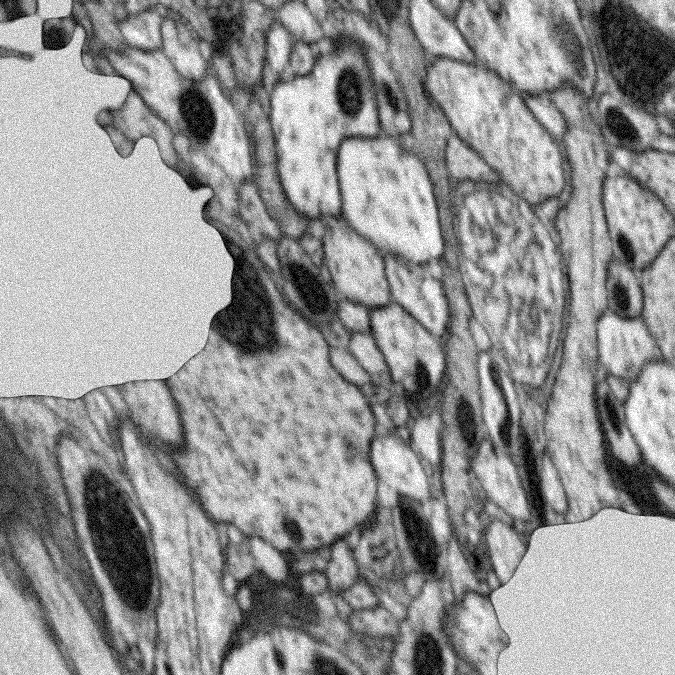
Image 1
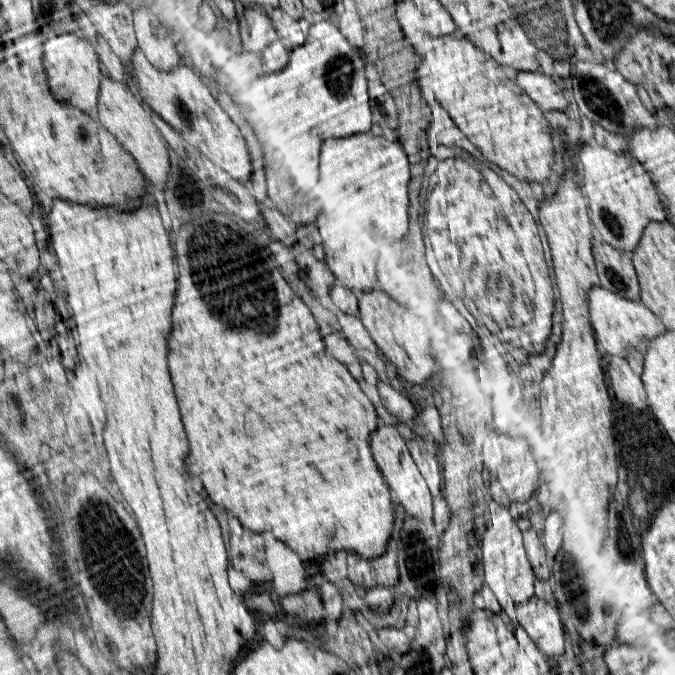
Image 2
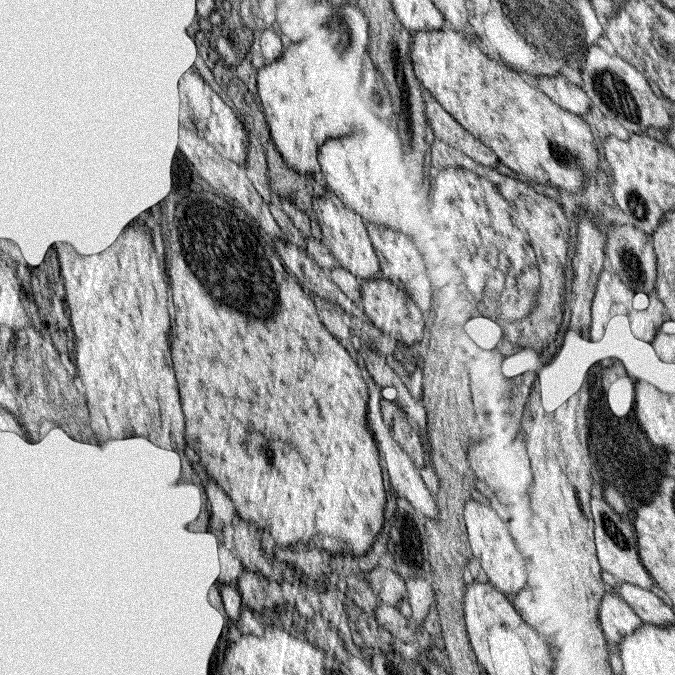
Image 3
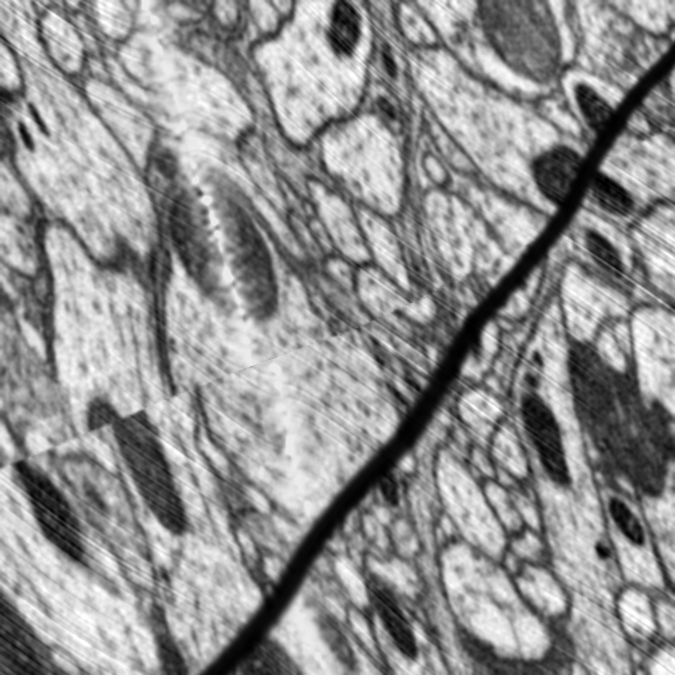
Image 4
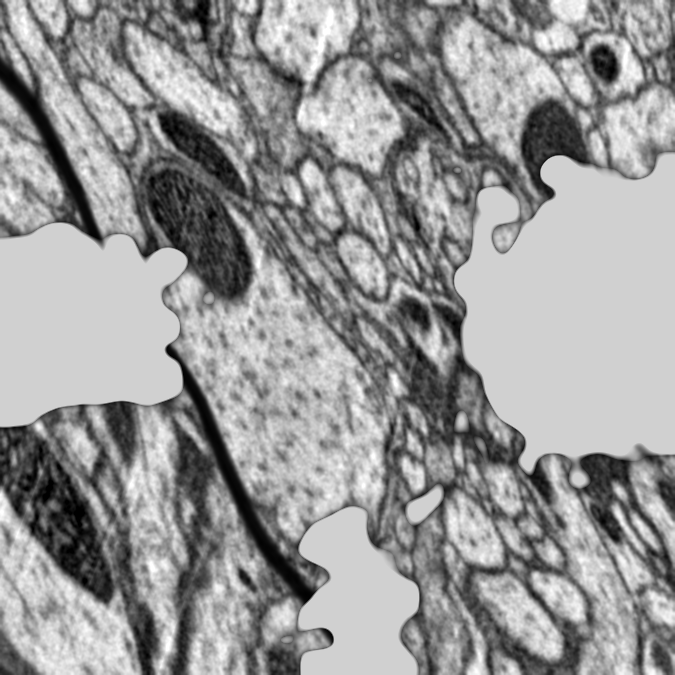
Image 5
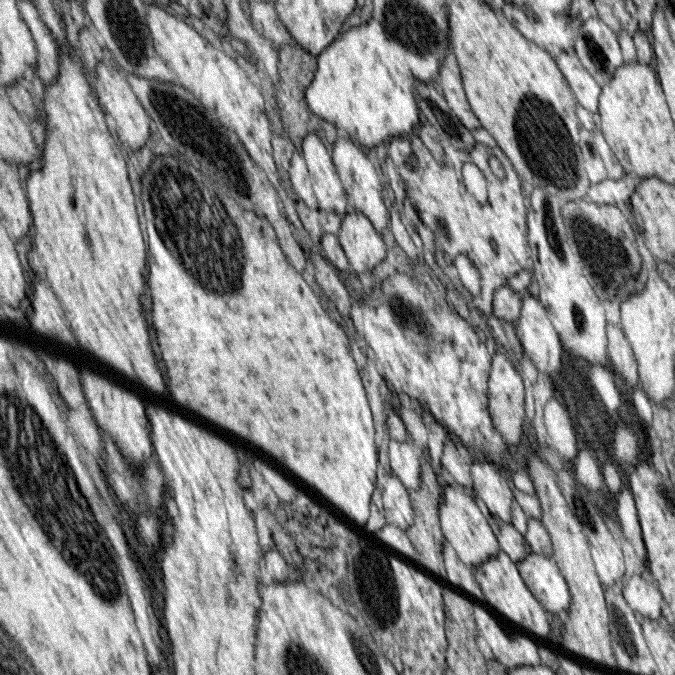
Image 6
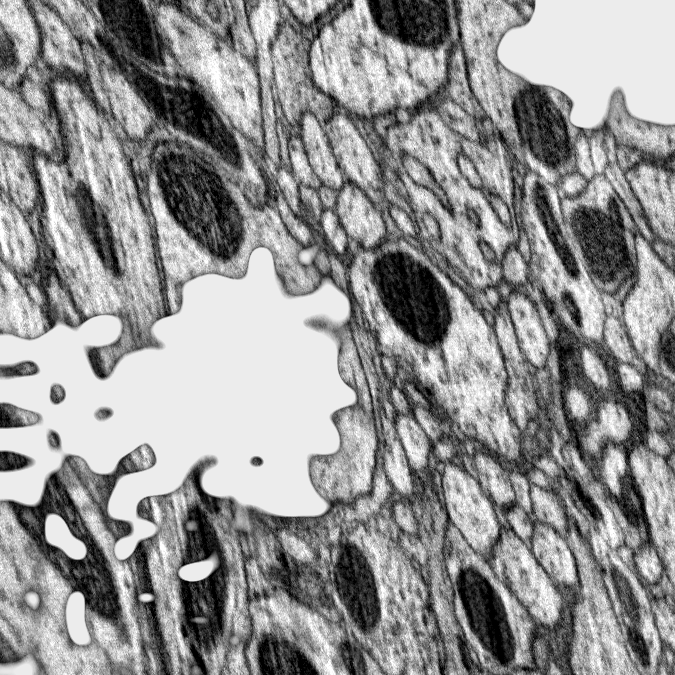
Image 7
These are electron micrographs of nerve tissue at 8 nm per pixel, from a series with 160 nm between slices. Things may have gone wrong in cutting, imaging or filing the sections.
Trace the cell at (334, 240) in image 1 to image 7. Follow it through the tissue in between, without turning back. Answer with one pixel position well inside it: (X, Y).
(314, 136)

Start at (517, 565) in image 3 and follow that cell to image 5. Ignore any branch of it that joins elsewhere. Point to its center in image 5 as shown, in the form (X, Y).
(476, 535)

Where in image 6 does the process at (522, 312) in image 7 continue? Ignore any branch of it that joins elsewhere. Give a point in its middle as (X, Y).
(537, 337)

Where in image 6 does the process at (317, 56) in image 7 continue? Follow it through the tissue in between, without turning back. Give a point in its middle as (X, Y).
(366, 82)

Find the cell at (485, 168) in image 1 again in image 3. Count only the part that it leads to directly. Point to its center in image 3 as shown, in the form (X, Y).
(444, 124)

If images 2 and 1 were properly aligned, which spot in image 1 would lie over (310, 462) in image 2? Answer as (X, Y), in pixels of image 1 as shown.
(310, 469)

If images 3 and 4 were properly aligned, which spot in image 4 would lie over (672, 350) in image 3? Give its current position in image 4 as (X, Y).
(667, 339)

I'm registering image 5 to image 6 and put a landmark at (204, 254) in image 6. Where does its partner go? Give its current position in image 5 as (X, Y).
(203, 240)

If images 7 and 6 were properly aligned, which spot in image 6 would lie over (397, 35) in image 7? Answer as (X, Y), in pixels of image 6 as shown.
(395, 39)

